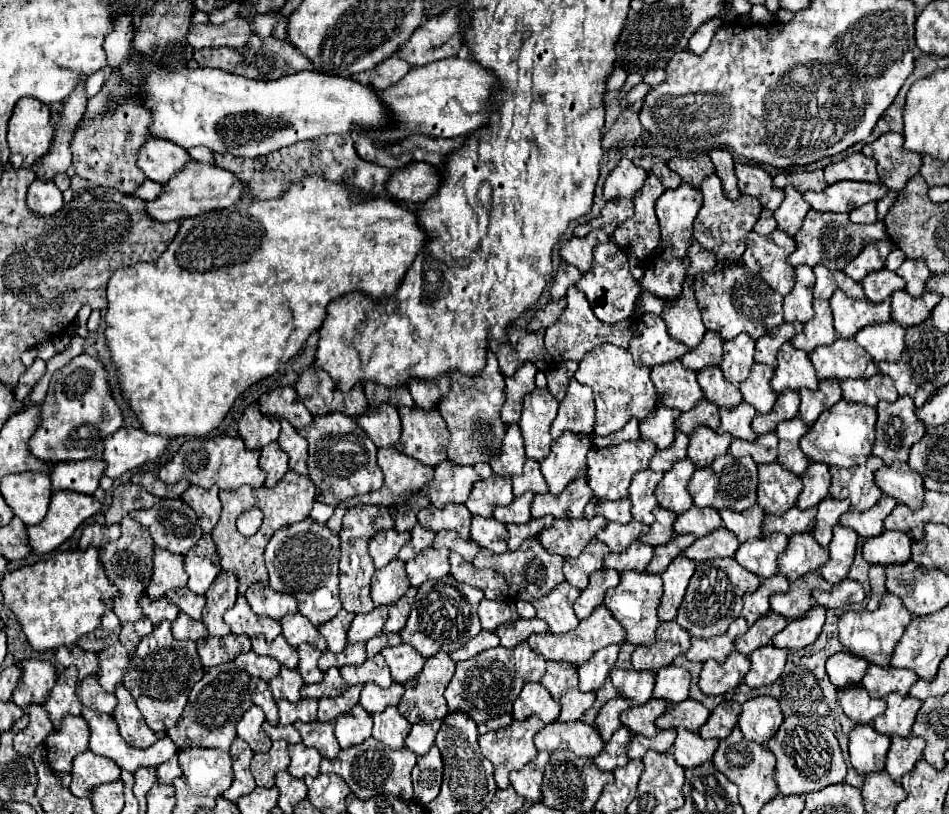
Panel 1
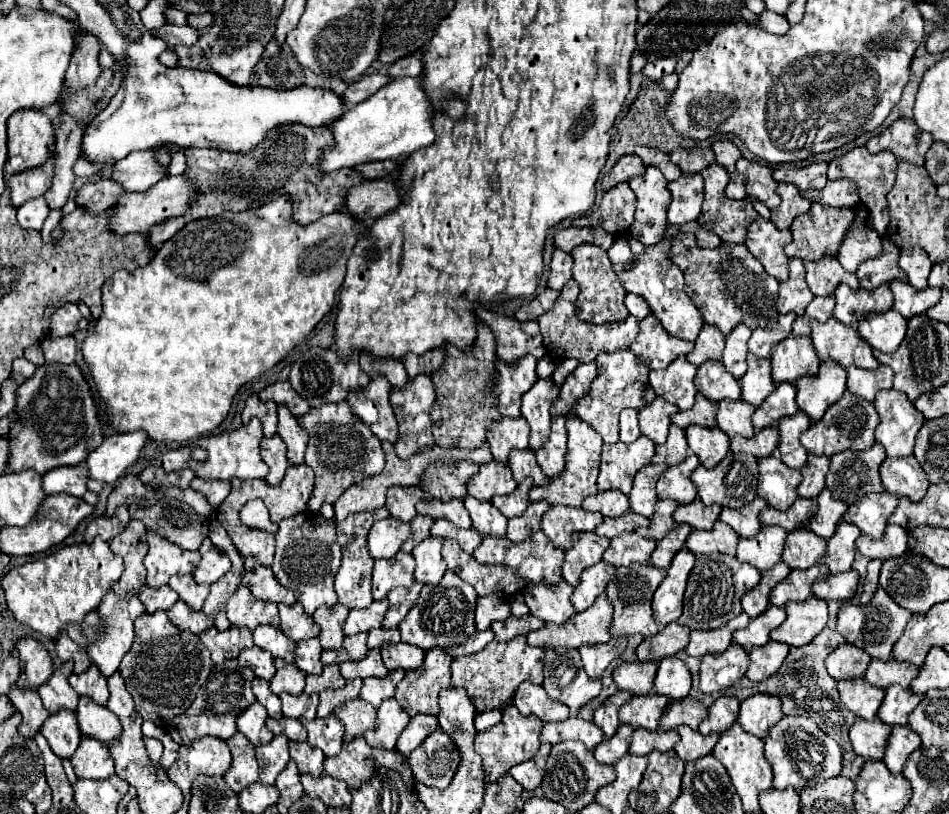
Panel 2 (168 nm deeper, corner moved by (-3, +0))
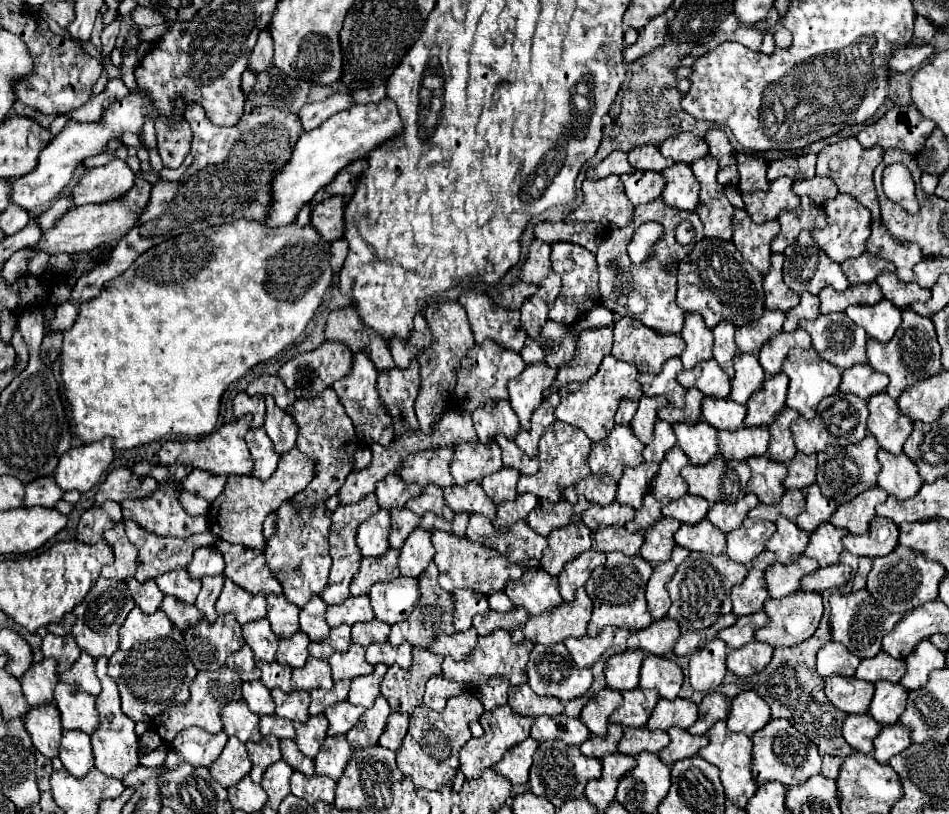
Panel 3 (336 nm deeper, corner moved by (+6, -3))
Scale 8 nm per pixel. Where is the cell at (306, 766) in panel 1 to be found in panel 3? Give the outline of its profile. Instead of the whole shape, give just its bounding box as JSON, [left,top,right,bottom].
[281,739,315,777]

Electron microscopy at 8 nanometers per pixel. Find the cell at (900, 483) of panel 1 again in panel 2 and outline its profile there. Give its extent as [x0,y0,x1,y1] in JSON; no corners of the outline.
[880,456,930,502]

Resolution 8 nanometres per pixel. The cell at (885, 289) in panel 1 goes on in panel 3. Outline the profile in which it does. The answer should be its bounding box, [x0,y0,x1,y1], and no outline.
[841,253,895,285]

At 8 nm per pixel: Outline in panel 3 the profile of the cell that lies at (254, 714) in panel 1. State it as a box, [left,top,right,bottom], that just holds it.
[221,701,259,743]

